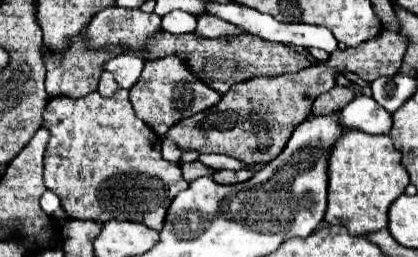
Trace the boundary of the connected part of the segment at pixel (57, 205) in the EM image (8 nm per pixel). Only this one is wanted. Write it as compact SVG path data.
M47 190L43 196L41 196L41 208L51 214L51 218L57 218L57 220L63 220L65 218L65 212L61 210L61 202L59 202L59 196L51 190Z

